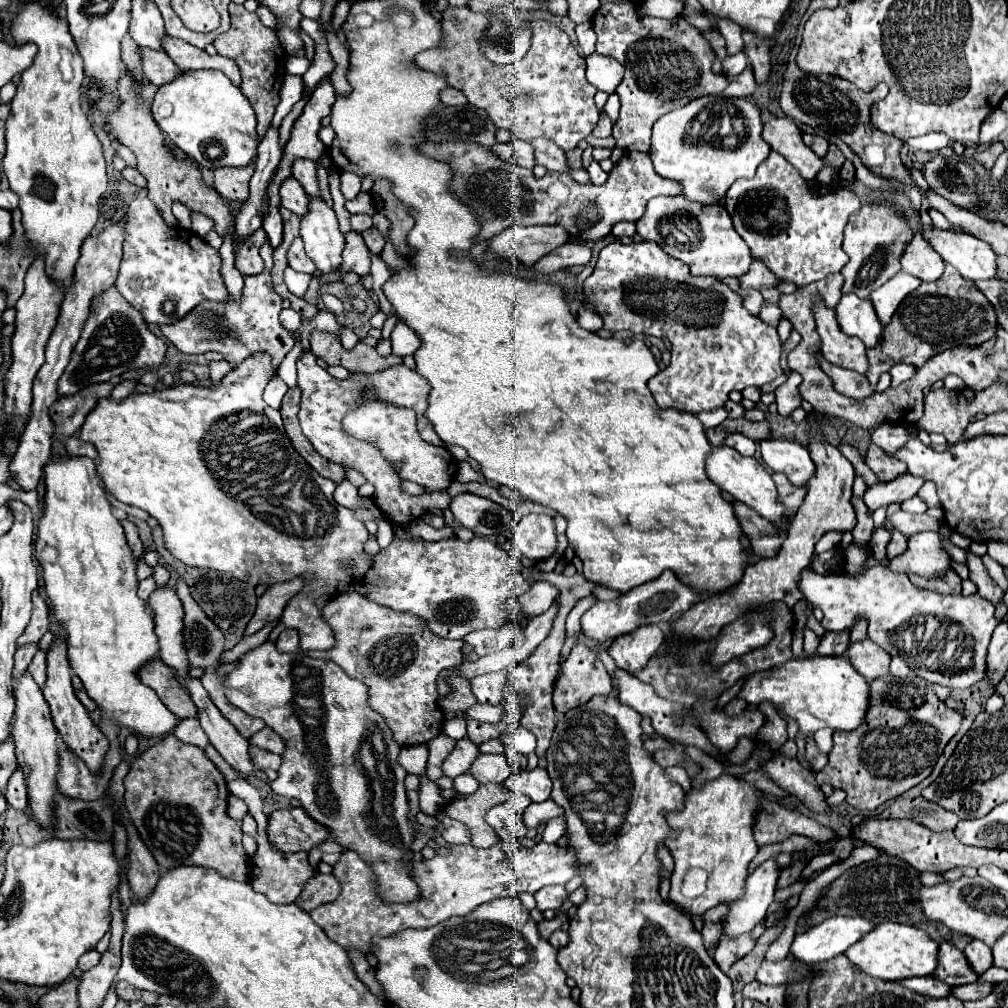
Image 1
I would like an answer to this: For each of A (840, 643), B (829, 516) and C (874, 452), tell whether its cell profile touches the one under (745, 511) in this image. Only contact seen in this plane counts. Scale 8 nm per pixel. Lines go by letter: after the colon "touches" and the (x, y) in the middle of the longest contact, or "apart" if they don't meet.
A: apart
B: touches (777, 550)
C: apart

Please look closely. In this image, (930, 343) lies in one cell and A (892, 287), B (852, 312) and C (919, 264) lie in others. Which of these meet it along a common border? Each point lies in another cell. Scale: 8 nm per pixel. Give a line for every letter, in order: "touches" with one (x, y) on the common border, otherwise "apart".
A: touches (902, 301)
B: touches (880, 341)
C: touches (936, 279)

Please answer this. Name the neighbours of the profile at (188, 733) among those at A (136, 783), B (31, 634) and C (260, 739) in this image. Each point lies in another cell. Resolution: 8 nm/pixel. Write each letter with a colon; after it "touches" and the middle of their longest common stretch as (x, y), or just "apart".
A: touches (187, 743)
B: apart
C: apart

